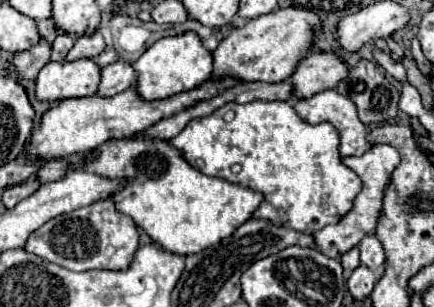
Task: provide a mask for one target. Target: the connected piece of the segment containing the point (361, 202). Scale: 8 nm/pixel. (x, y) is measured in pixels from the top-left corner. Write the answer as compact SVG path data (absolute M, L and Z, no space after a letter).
M375 145L359 157L343 157L341 161L343 161L343 165L347 165L351 171L357 173L357 177L363 181L363 189L355 197L351 211L347 215L343 215L337 221L337 225L327 225L327 227L313 233L315 247L331 259L341 259L341 255L347 253L349 249L353 249L355 245L359 245L359 241L365 235L375 233L375 223L377 223L377 217L381 213L381 197L383 197L385 185L389 183L393 169L399 165L399 151L391 145Z

